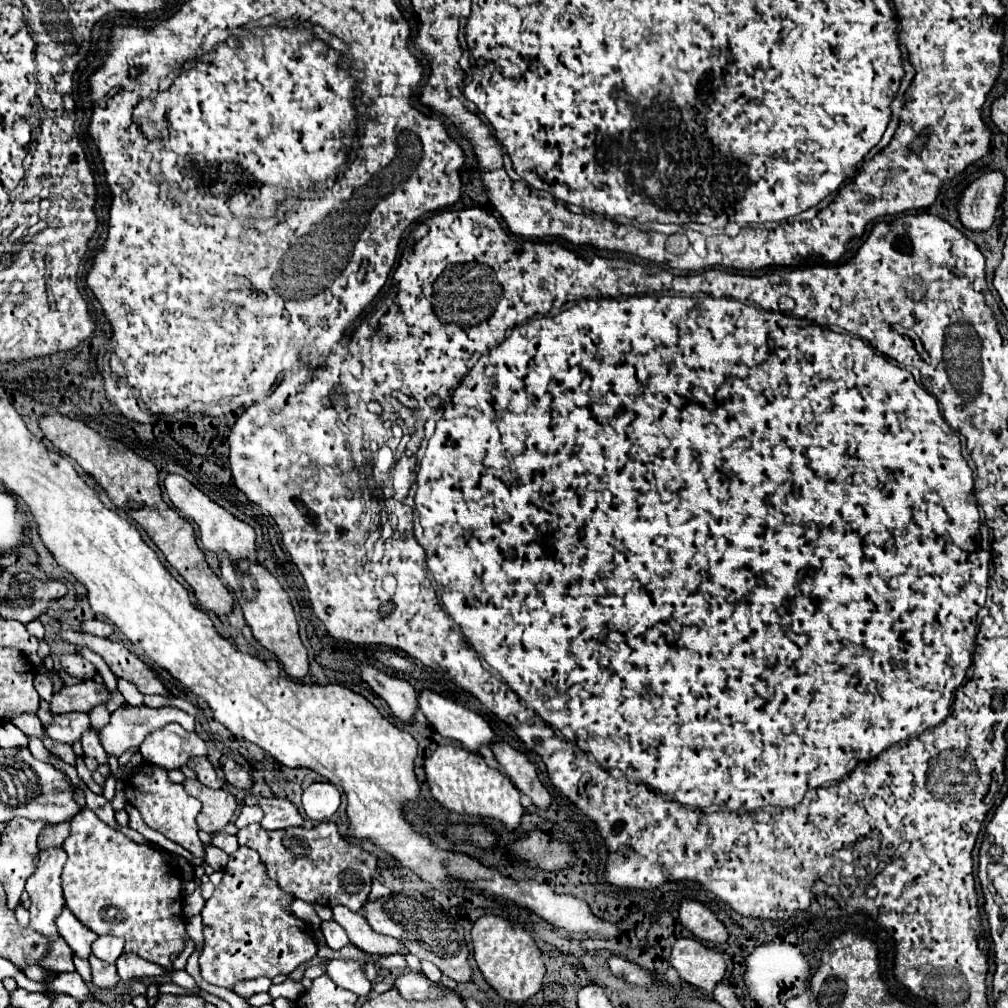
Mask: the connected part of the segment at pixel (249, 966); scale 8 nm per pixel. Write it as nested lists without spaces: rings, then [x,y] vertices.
[[[240,846],[238,852],[230,854],[228,866],[224,870],[222,882],[216,886],[214,894],[206,900],[202,908],[202,924],[204,924],[204,950],[200,954],[200,972],[202,978],[210,984],[232,990],[236,982],[252,980],[252,978],[274,978],[278,974],[288,976],[296,966],[310,960],[316,954],[316,944],[310,936],[308,924],[296,918],[290,912],[290,900],[294,896],[286,894],[276,886],[274,880],[266,876],[264,864],[256,852]]]

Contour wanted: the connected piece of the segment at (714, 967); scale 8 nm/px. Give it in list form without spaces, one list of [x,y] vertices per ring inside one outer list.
[[[694,938],[676,940],[676,944],[672,946],[670,964],[676,968],[678,976],[684,982],[708,994],[716,988],[716,984],[720,984],[726,972],[726,962],[722,954],[706,948]]]

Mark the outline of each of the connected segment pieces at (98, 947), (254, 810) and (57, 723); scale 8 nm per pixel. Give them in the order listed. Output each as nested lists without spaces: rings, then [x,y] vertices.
[[[100,936],[94,944],[92,944],[92,954],[96,954],[96,958],[114,964],[118,960],[118,956],[122,954],[124,948],[124,940],[116,938],[116,936]]]
[[[244,806],[242,810],[240,810],[240,814],[238,814],[238,818],[236,818],[236,828],[240,830],[240,828],[244,828],[244,826],[248,826],[248,824],[252,824],[252,822],[260,822],[262,820],[262,810],[258,808],[258,806]]]
[[[68,712],[54,718],[54,724],[46,728],[48,736],[66,744],[72,744],[80,740],[82,732],[86,732],[90,726],[90,718],[86,712]]]

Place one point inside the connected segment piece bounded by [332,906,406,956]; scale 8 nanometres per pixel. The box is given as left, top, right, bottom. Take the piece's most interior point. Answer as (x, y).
(360, 934)

